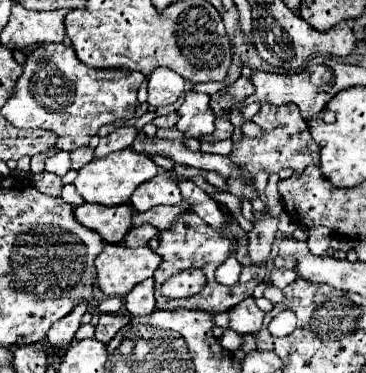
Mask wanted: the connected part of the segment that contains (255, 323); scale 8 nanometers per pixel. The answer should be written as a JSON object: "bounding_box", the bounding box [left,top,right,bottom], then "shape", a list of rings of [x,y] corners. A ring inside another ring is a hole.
{"bounding_box":[228,297,264,335],"shape":[[[254,297],[244,299],[236,309],[230,309],[228,315],[230,315],[230,329],[234,329],[238,335],[254,335],[262,329],[264,313],[256,307]]]}

